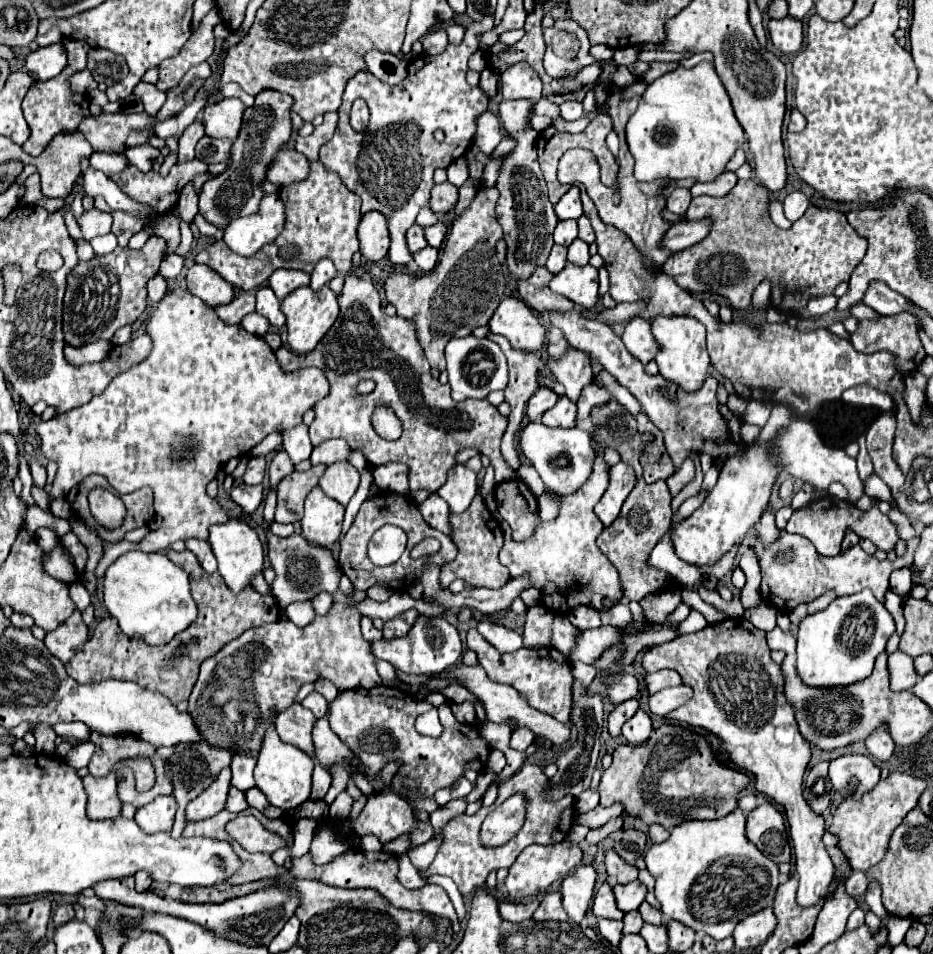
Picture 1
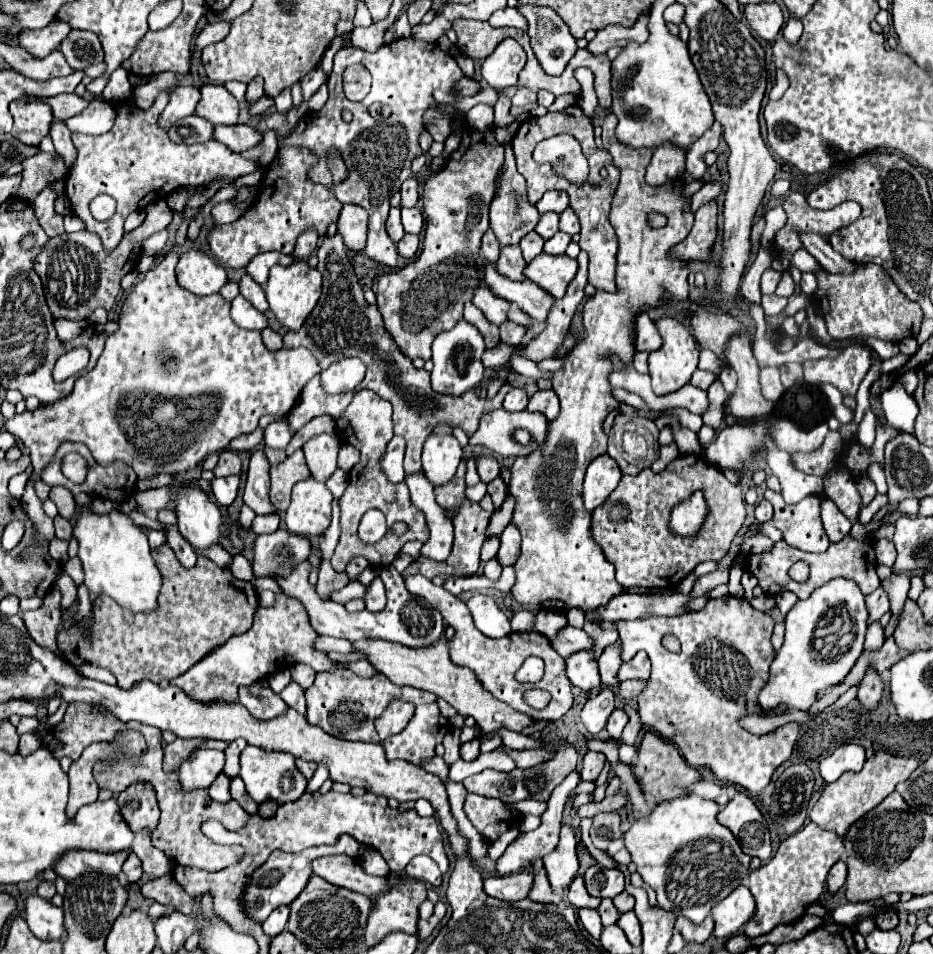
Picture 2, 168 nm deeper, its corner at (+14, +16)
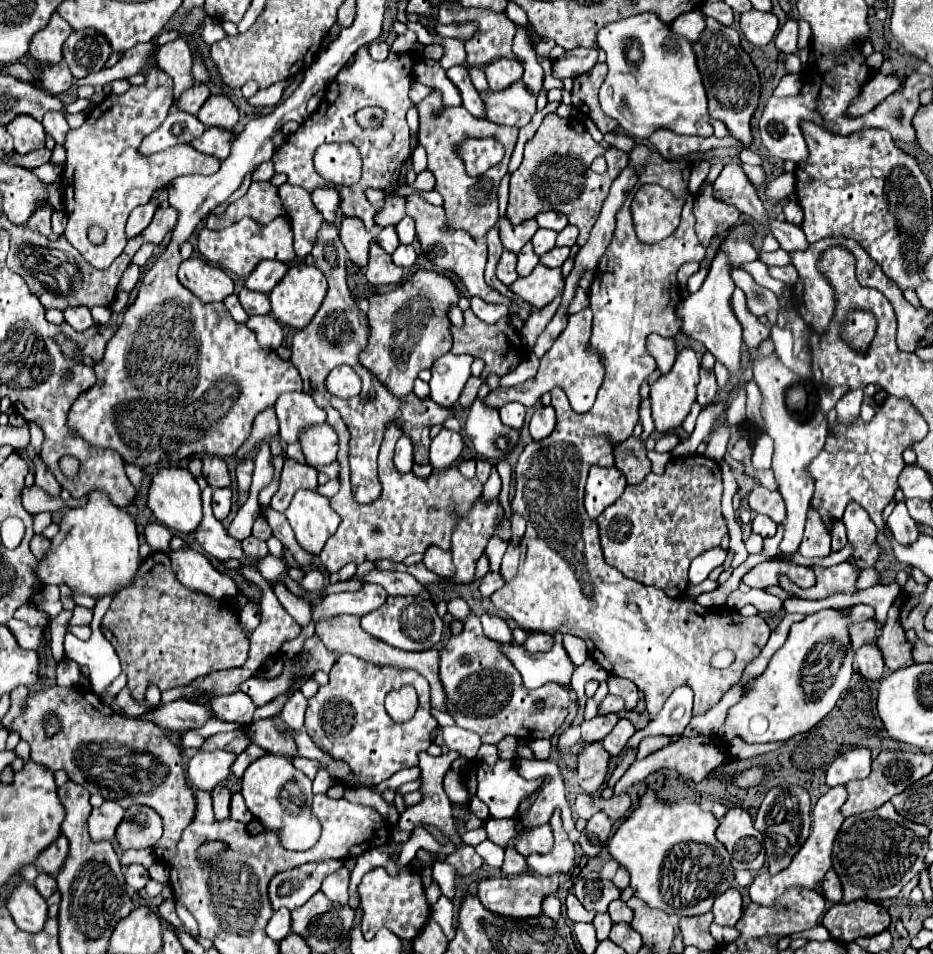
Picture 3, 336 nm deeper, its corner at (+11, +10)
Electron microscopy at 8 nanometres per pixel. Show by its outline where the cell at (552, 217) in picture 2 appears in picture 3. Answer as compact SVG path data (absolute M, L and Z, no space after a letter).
M540 228L540 230L534 234L534 238L532 238L534 254L536 254L536 256L546 254L548 250L552 250L552 248L554 248L554 242L556 242L556 232Z

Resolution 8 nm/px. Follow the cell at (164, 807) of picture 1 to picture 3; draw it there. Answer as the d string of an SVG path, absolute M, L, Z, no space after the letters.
M130 806L116 830L122 850L152 848L162 836L162 818L148 806Z

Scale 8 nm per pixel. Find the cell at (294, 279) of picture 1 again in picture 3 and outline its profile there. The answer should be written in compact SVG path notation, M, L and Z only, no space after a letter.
M276 260L260 262L254 268L254 272L246 278L246 288L270 294L274 290L276 282L280 282L280 278L284 278L286 270L288 270L288 266L282 262L276 262Z

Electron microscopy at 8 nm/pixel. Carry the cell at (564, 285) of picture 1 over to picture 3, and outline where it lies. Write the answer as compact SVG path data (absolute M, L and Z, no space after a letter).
M538 264L532 274L518 278L510 290L522 298L524 302L528 302L534 308L544 308L546 304L550 304L564 288L564 280L562 280L562 270L556 268L546 268L542 264Z

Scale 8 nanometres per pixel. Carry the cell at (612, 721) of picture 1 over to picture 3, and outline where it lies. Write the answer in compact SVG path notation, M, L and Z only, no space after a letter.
M606 714L606 716L596 716L592 720L582 722L582 740L584 742L598 742L604 736L612 732L616 722L620 720L618 714Z

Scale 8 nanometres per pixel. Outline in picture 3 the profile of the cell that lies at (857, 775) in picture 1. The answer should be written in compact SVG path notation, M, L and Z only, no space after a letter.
M868 748L848 750L840 758L836 758L836 762L832 762L832 766L828 768L826 784L832 788L838 784L846 784L850 780L866 778L870 774L870 762L872 760Z

